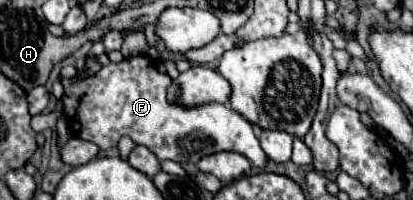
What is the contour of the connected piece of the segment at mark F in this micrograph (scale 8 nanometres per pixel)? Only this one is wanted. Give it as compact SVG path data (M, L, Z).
M136 55L136 57L128 57L122 63L110 63L108 67L102 67L96 75L88 77L88 79L62 79L64 85L64 111L66 117L70 121L72 133L80 139L92 141L96 143L100 149L110 149L116 147L120 137L130 137L134 143L148 147L158 161L170 159L176 163L198 163L202 157L206 155L214 155L220 151L234 151L240 153L244 157L248 157L248 161L254 167L264 169L268 165L268 155L262 151L258 137L254 135L252 123L248 119L244 119L240 113L236 113L234 109L230 109L228 105L222 103L206 103L200 107L180 107L180 105L170 105L166 101L166 87L172 83L172 79L168 75L160 75L156 65L146 57L146 55Z

